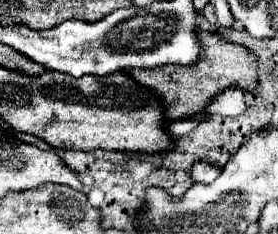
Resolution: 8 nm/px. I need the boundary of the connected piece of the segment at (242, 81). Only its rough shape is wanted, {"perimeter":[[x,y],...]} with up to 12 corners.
{"perimeter":[[200,31],[202,61],[128,71],[172,121],[202,115],[230,87],[258,87],[250,49]]}

